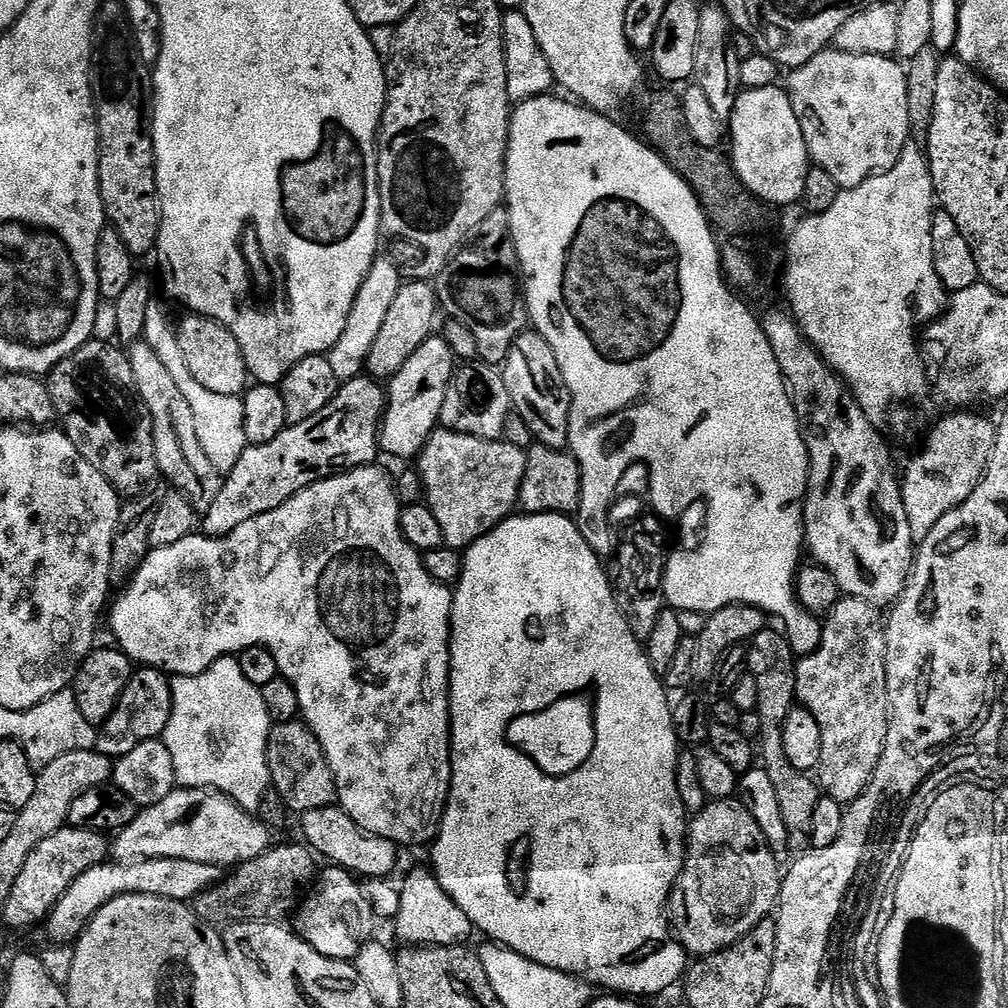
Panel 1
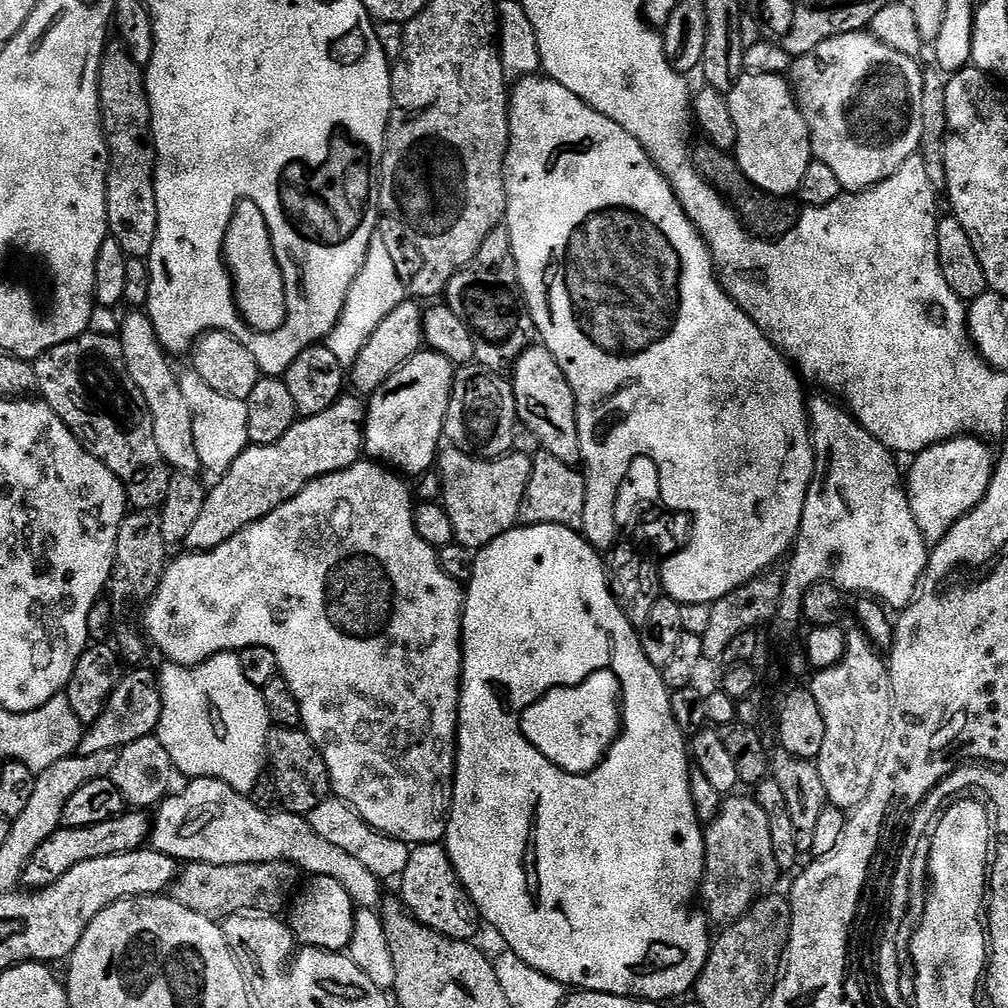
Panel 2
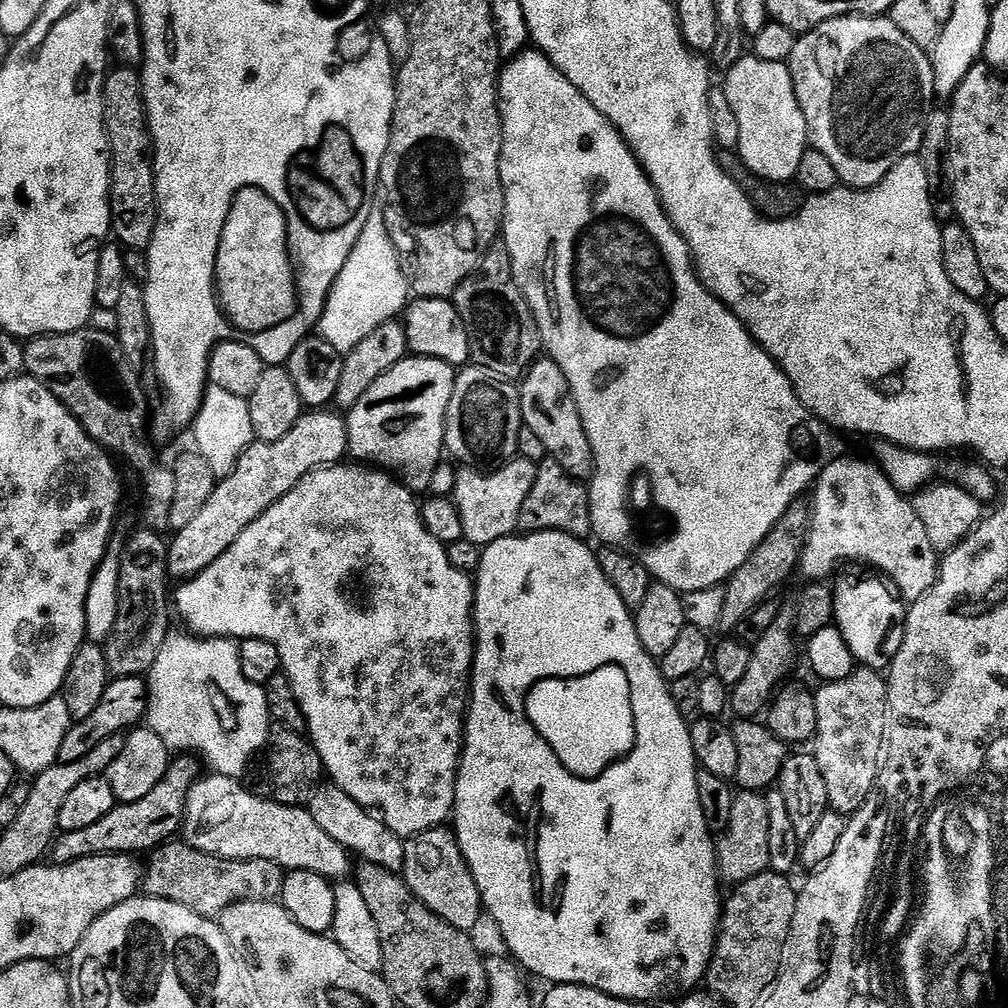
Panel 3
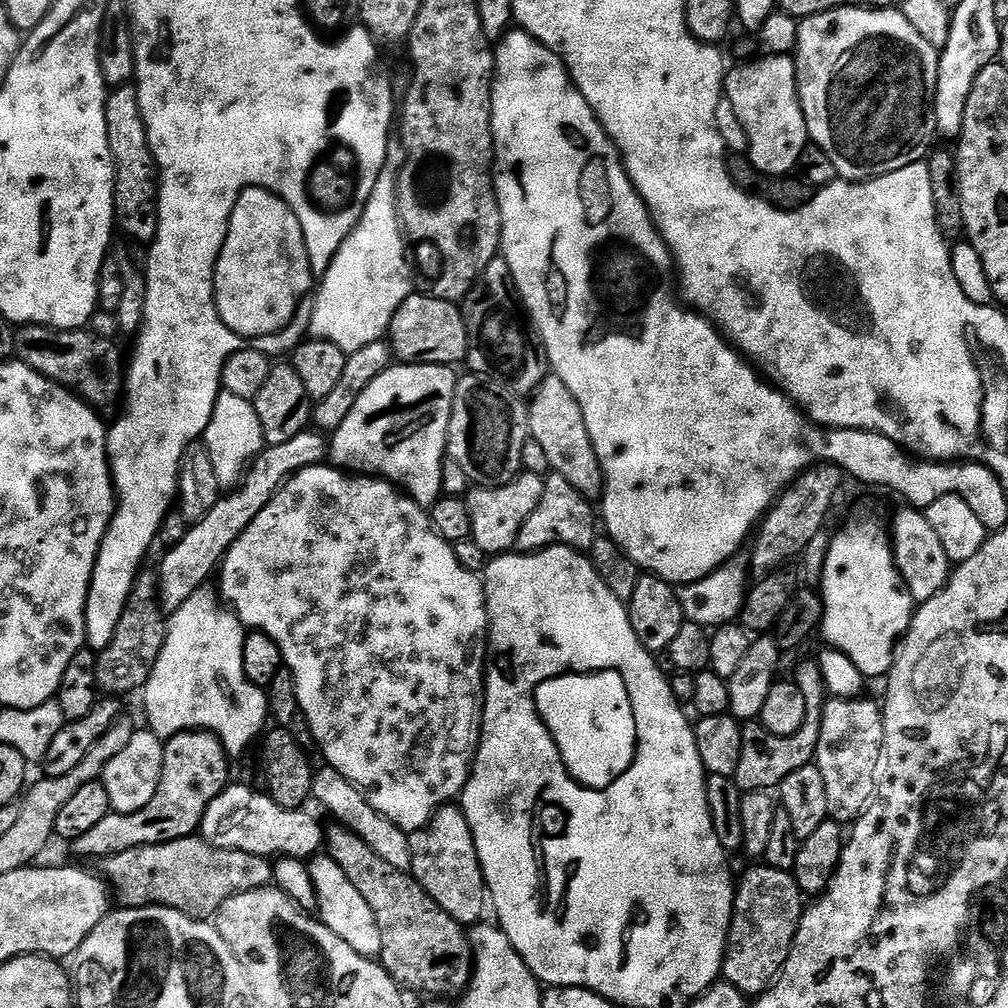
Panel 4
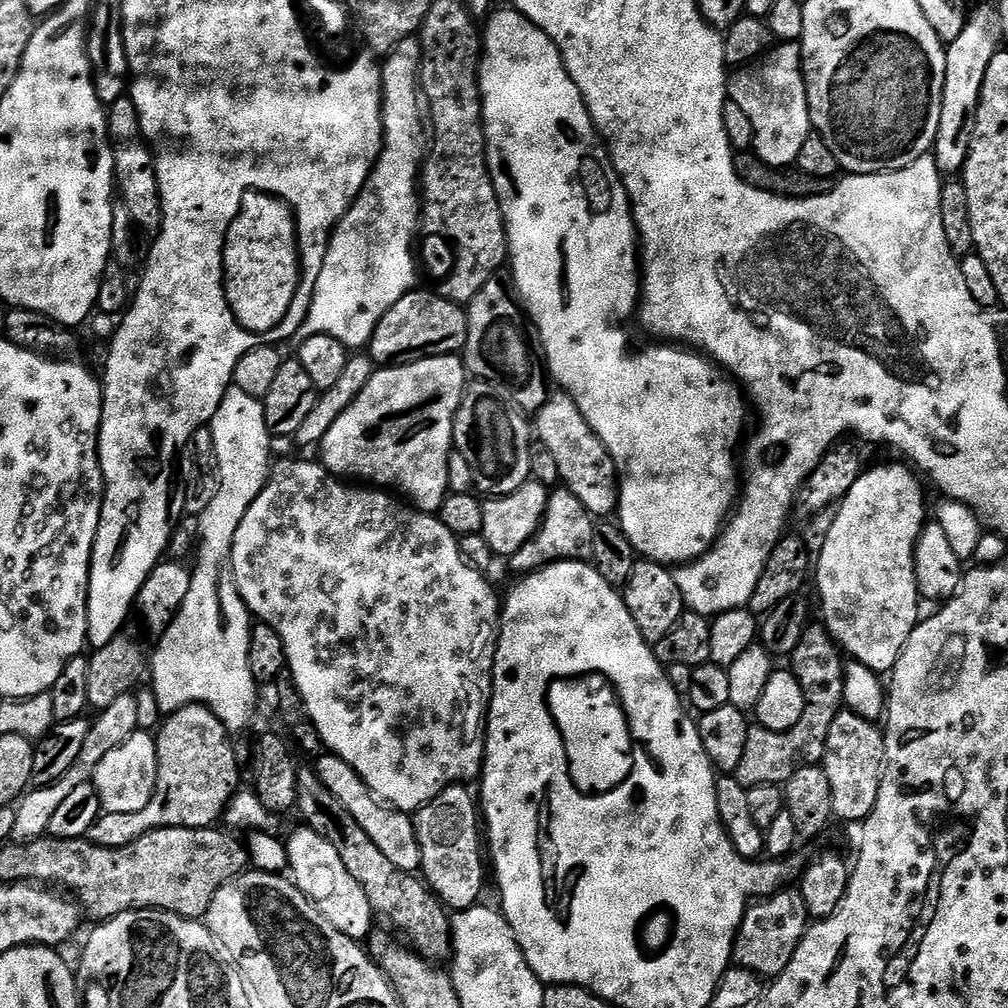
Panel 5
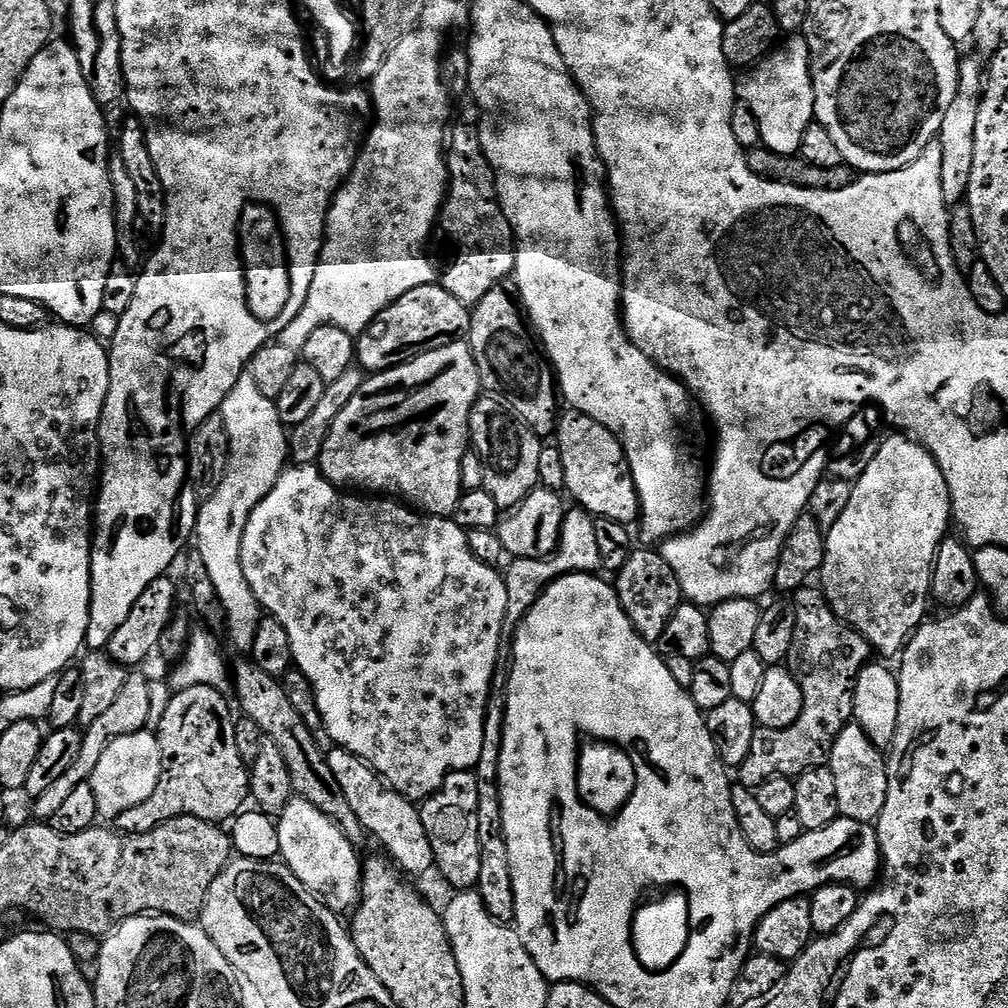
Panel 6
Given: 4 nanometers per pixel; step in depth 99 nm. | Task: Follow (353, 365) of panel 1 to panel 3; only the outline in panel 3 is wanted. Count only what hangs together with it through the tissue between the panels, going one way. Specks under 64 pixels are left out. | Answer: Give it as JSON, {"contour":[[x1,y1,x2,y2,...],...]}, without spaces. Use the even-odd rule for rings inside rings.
{"contour":[[373,214,366,222,354,250,350,250,350,258,346,258,346,266,342,266,330,290,318,325,318,335,341,354,346,354,354,350,362,338,374,334,378,326,397,319,409,303,410,280,404,277,400,269,396,244,380,214]]}

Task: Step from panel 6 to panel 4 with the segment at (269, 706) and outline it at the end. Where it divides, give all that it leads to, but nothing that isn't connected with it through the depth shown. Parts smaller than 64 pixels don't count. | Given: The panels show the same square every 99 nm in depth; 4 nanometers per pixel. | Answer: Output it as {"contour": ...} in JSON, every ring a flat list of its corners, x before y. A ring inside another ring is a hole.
{"contour":[[331,823,325,829,325,845,330,849,332,861,354,882,358,894,366,898,370,910,374,910,374,918,378,922,378,930,382,930,382,950,378,960,384,968,391,974,392,979,400,985,401,989,412,992,425,992,428,996,456,996,463,997,468,991,468,983,472,981,472,966,474,963,474,953,469,933,465,925,460,924,408,872,394,870,390,862,385,862,383,858,378,858,374,850,362,839,358,838,353,831,350,831,344,824]]}

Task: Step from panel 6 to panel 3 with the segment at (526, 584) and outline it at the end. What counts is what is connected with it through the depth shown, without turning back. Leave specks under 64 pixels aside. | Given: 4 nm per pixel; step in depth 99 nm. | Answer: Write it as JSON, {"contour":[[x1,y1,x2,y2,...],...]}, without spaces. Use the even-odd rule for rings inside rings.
{"contour":[[550,458,539,465,534,486,522,502,519,531,530,532,564,532,568,536,588,538,592,536,592,519,587,487,577,477,568,475]]}

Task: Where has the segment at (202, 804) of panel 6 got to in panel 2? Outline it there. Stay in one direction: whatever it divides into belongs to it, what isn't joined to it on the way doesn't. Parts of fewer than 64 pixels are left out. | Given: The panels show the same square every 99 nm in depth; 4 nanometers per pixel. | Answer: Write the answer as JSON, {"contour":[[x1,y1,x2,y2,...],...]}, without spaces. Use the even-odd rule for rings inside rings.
{"contour":[[125,810,118,818,110,818,110,822,98,822,98,826,82,826,66,828,61,826,57,832,50,834,34,854,30,854,30,862,26,862,26,870,22,881,28,890,49,888,62,874,74,870,78,862,90,862,94,858,110,858,114,854,139,852,149,843,152,835,152,820,144,810]]}

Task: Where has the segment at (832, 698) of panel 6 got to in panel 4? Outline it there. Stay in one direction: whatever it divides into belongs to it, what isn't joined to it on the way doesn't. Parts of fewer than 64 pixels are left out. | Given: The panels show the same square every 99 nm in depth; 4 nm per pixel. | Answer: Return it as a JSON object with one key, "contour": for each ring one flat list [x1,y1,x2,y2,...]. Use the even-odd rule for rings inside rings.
{"contour":[[816,662,802,665,796,676,795,679,802,690,802,698,806,698,806,722,802,730,789,736,770,734,759,722,748,722,743,725,742,758,738,758,738,770,734,777,741,793,779,789,783,780,794,774,794,770,802,770,802,766,815,761,820,715,826,703,824,679,820,676,820,665]]}

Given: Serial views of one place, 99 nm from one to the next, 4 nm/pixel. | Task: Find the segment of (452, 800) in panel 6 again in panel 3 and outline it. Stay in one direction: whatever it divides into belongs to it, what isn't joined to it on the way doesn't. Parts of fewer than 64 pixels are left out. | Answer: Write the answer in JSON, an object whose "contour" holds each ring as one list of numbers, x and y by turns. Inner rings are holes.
{"contour":[[441,826,419,832,416,836,407,837,404,840,404,849,406,850,406,862,402,875,405,882,408,883,408,889,435,916,444,920,450,926,454,926,460,932,471,933,473,931,472,927,479,922,480,916,482,917,482,905,478,894,478,886,474,882,474,874,470,874,470,866,458,846,455,831,451,827]]}

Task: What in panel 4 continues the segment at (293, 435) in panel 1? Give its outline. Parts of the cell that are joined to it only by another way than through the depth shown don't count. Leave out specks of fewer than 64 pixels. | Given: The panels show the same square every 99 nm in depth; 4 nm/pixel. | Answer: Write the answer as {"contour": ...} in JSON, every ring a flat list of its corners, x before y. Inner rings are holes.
{"contour":[[305,430,302,434,294,434,290,442,269,444,264,451,248,465,242,483,221,495,220,500,202,519,195,521,189,527,182,542,167,549,163,554,164,561,158,567,158,587,160,590,160,606,165,613,171,614,190,598,199,588,205,587,208,575,217,571,230,546,254,522,254,518,269,504,280,487,286,483,295,472,302,468,310,468,321,463,329,451,330,444,319,431]]}

